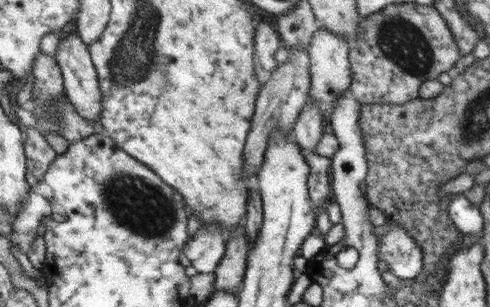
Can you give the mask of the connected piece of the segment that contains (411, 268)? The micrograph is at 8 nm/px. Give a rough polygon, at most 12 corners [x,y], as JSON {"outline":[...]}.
{"outline":[[387,217],[377,257],[401,280],[416,279],[423,249]]}

